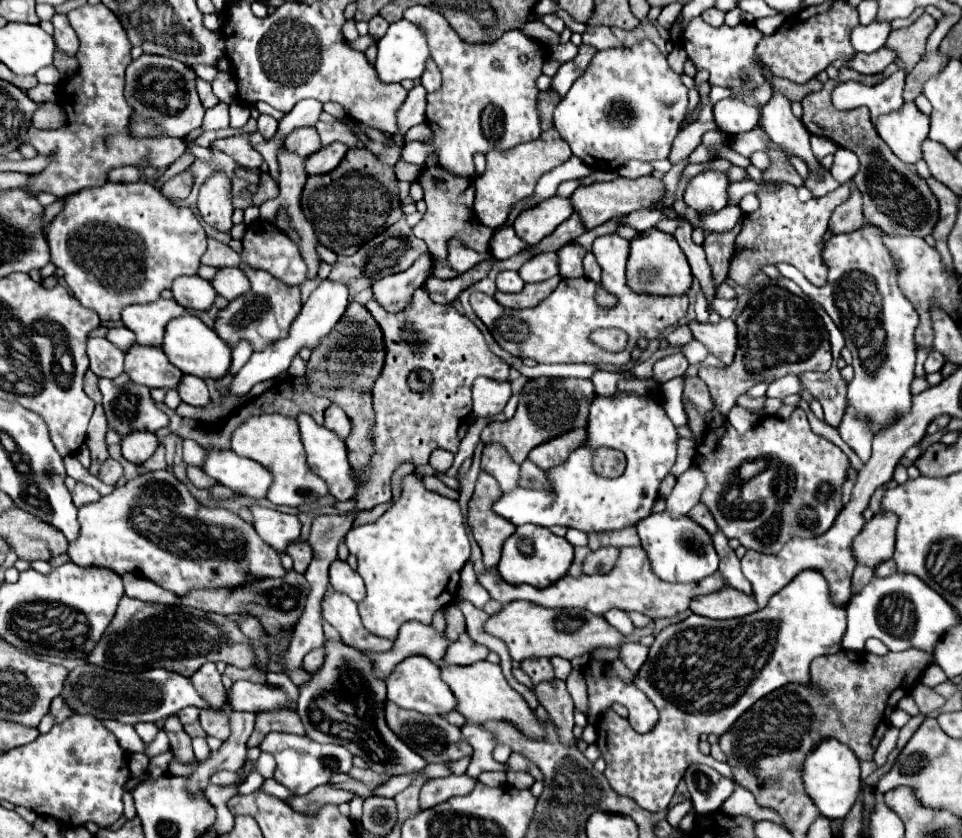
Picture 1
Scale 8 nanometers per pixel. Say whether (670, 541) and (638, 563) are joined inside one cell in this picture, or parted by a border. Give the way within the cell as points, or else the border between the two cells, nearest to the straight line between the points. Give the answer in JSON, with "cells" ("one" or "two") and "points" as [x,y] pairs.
{"cells":"two","points":[[641,546],[647,552],[652,572],[655,572],[658,578],[666,582],[688,583],[703,580],[706,576],[711,576],[719,569]]}

